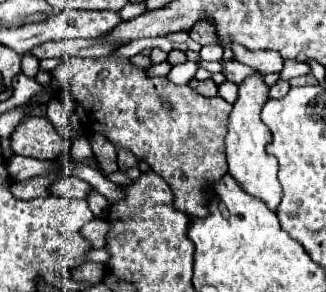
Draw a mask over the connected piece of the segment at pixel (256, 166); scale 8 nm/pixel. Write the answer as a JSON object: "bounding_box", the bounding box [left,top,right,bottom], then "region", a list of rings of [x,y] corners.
{"bounding_box":[226,71,282,211],"region":[[[254,71],[250,79],[242,81],[238,85],[238,99],[234,103],[234,109],[228,119],[228,135],[226,135],[226,157],[228,157],[228,173],[234,175],[234,179],[240,183],[244,191],[250,195],[260,197],[272,211],[276,211],[280,197],[282,197],[282,187],[276,179],[278,173],[278,161],[274,155],[266,151],[266,145],[272,143],[270,129],[262,123],[260,111],[264,103],[270,99],[270,87],[264,83],[264,73]]]}

